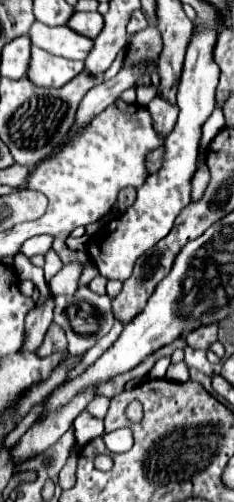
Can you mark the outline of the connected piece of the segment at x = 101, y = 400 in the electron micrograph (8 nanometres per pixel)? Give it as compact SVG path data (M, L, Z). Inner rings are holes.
M99 395L99 397L95 397L95 399L87 405L87 411L89 411L91 415L95 415L95 417L103 419L103 417L105 417L105 413L107 413L107 407L109 407L109 399Z

